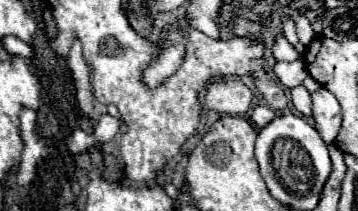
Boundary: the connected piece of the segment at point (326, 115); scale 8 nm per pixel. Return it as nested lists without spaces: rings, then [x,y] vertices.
[[[325,87],[313,93],[313,119],[321,139],[331,145],[341,127],[341,107]]]

